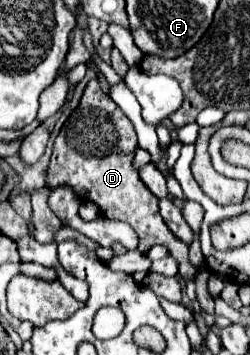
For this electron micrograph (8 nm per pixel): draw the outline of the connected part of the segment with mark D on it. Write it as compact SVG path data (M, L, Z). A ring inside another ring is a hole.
M97 79L89 81L73 119L75 121L65 121L59 137L55 139L47 169L47 187L57 189L61 185L69 185L81 201L95 203L103 217L129 223L139 235L139 251L143 255L147 255L153 245L167 245L171 255L179 261L179 273L185 279L195 277L197 269L191 267L187 259L189 245L177 239L165 225L163 217L159 215L159 199L145 187L139 171L133 167L137 147L133 123L107 95L103 95Z

